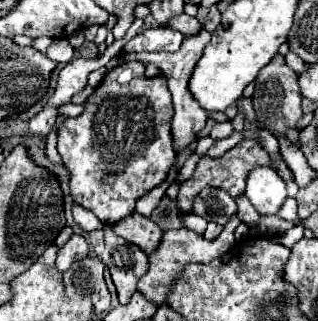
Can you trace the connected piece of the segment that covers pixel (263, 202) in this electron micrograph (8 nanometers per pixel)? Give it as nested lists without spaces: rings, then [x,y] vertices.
[[[258,167],[248,175],[246,197],[260,215],[276,215],[288,197],[286,183],[268,167]]]

